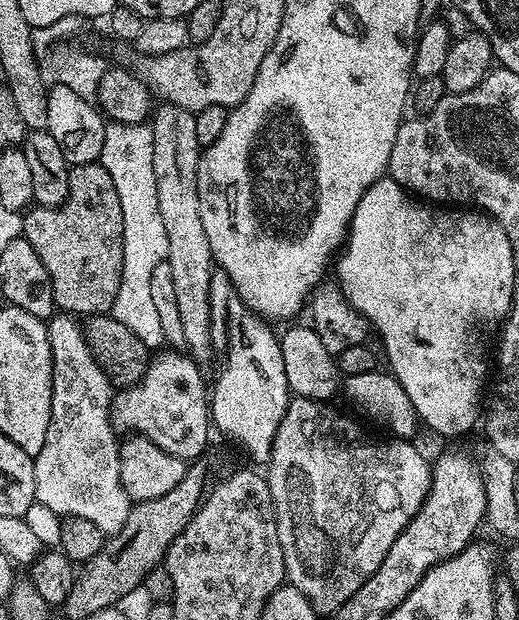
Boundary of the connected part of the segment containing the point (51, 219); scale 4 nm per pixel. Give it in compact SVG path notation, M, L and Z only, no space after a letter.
M100 162L79 163L69 173L69 196L60 207L30 206L23 215L23 237L39 253L39 261L47 269L51 277L51 293L53 294L53 305L58 312L68 313L74 317L88 317L90 315L103 315L113 310L115 293L119 293L119 281L123 273L123 209L119 209L119 193L115 193L115 181L111 181L111 173L101 167Z

